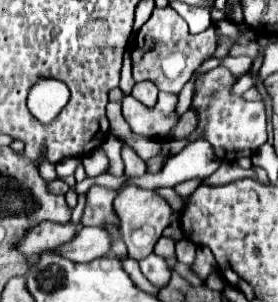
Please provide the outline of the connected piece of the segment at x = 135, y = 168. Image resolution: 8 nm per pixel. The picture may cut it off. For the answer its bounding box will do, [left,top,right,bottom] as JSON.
[120,138,148,178]

